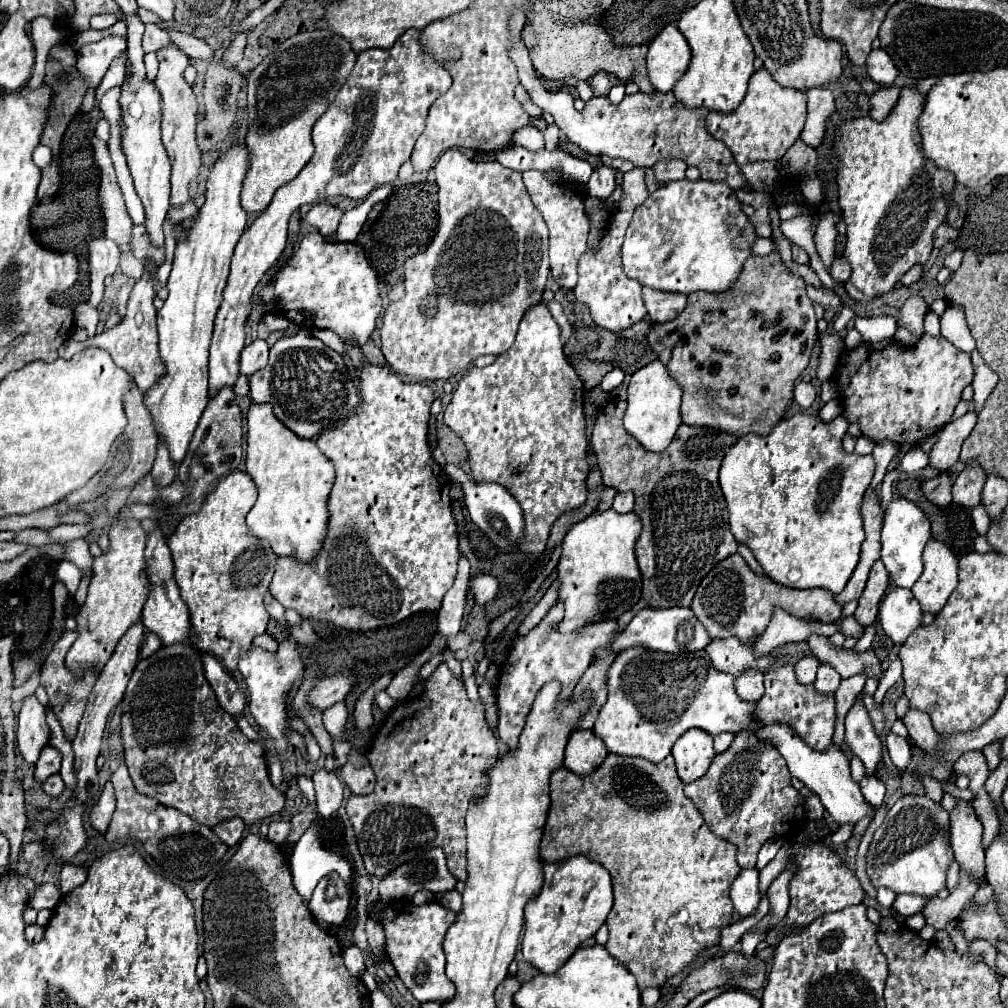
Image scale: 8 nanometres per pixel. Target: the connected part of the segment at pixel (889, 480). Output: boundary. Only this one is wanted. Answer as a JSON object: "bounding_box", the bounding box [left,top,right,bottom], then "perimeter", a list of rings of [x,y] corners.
{"bounding_box":[879,468,899,516],"perimeter":[[[895,468],[893,472],[889,472],[889,474],[885,476],[883,484],[881,484],[881,492],[879,492],[879,496],[881,496],[881,512],[883,512],[883,516],[885,516],[885,504],[891,502],[891,498],[893,498],[891,484],[893,484],[893,480],[897,480],[897,476],[899,476],[899,468]]]}

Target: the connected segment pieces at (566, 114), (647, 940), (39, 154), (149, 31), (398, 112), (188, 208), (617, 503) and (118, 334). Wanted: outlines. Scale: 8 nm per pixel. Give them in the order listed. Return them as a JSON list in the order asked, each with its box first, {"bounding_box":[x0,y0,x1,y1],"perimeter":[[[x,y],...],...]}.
[{"bounding_box":[519,74,745,190],"perimeter":[[[535,74],[519,76],[519,80],[523,88],[531,92],[531,100],[539,108],[551,112],[551,116],[555,118],[555,124],[565,132],[565,136],[573,144],[579,144],[589,154],[595,154],[595,156],[607,154],[611,158],[623,158],[641,168],[645,166],[651,168],[659,160],[679,158],[687,162],[687,166],[699,168],[701,178],[705,180],[727,182],[733,190],[745,184],[745,178],[737,162],[733,160],[729,148],[725,148],[725,144],[709,136],[705,128],[707,112],[701,112],[701,110],[693,112],[683,104],[677,104],[677,98],[671,92],[667,94],[655,92],[651,96],[637,92],[633,96],[625,96],[619,104],[609,104],[609,102],[605,104],[605,96],[593,96],[589,102],[585,102],[585,108],[577,112],[573,108],[571,92],[561,90],[559,94],[549,94]]]},{"bounding_box":[541,754,739,988],"perimeter":[[[609,754],[589,776],[561,768],[551,776],[551,800],[553,810],[549,810],[545,824],[541,858],[545,862],[561,862],[583,854],[607,868],[613,878],[615,904],[607,918],[609,942],[605,948],[627,966],[639,988],[663,986],[669,976],[681,972],[701,950],[719,942],[719,932],[733,920],[729,884],[739,872],[735,860],[737,850],[735,844],[709,830],[701,812],[683,794],[683,782],[677,776],[673,756],[653,764],[645,758]]]},{"bounding_box":[33,144,53,168],"perimeter":[[[39,144],[39,146],[35,148],[35,152],[33,152],[33,160],[35,160],[35,164],[37,164],[39,168],[47,168],[47,166],[51,164],[51,158],[53,158],[51,150],[49,150],[47,146],[43,146],[43,144]]]},{"bounding_box":[143,24,179,52],"perimeter":[[[147,24],[147,28],[145,28],[145,40],[143,40],[143,50],[145,52],[155,52],[155,50],[161,50],[161,48],[165,48],[165,46],[175,46],[175,48],[179,48],[173,40],[171,40],[171,36],[167,34],[167,30],[163,30],[163,28],[159,28],[159,26],[155,26],[155,24]]]},{"bounding_box":[209,30,451,396],"perimeter":[[[407,30],[389,50],[365,50],[357,56],[353,72],[347,76],[345,84],[337,92],[335,100],[329,104],[327,112],[313,126],[313,146],[315,154],[307,166],[297,174],[295,180],[279,188],[265,212],[243,232],[237,242],[231,274],[223,290],[223,302],[215,318],[215,330],[211,340],[209,356],[209,396],[215,396],[223,386],[233,386],[239,378],[239,354],[245,348],[245,322],[251,314],[251,296],[263,274],[275,264],[275,260],[285,250],[288,236],[288,224],[291,214],[305,204],[315,204],[331,196],[347,196],[353,200],[367,198],[375,188],[397,180],[401,164],[411,156],[413,146],[419,134],[425,130],[425,120],[429,106],[451,88],[451,74],[445,66],[425,52],[421,44],[421,30]]]},{"bounding_box":[166,200,199,223],"perimeter":[[[191,200],[180,207],[170,207],[166,219],[172,223],[181,222],[198,214],[199,208]]]},{"bounding_box":[613,492,635,514],"perimeter":[[[617,492],[613,498],[613,510],[619,514],[633,512],[633,502],[635,502],[633,492]]]},{"bounding_box":[58,274,165,394],"perimeter":[[[145,274],[133,288],[131,296],[129,296],[129,304],[127,304],[127,314],[123,316],[121,324],[111,328],[111,330],[103,330],[101,334],[97,334],[93,340],[86,342],[77,342],[72,338],[68,338],[59,348],[58,355],[66,358],[81,352],[87,346],[97,346],[103,348],[111,354],[111,358],[131,374],[131,378],[135,380],[135,384],[139,386],[139,390],[145,394],[149,392],[149,388],[153,388],[153,384],[157,384],[157,380],[161,380],[161,376],[165,376],[165,364],[159,356],[159,334],[157,334],[157,326],[155,326],[155,306],[153,306],[153,298],[155,298],[155,288],[153,288],[153,278],[149,274]]]}]

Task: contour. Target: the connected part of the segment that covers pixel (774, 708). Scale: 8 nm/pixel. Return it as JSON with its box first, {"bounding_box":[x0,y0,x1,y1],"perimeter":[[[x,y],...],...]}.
{"bounding_box":[757,664,835,748],"perimeter":[[[791,664],[773,668],[765,674],[765,694],[757,702],[757,716],[761,720],[783,720],[789,724],[809,746],[827,748],[835,730],[835,698],[819,694],[813,686],[799,684]]]}

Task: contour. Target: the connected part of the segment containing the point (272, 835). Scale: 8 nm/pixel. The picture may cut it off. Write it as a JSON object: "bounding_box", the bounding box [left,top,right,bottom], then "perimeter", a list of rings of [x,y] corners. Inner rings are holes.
{"bounding_box":[269,822,291,844],"perimeter":[[[271,822],[269,824],[269,840],[275,844],[281,844],[291,834],[291,822]]]}

